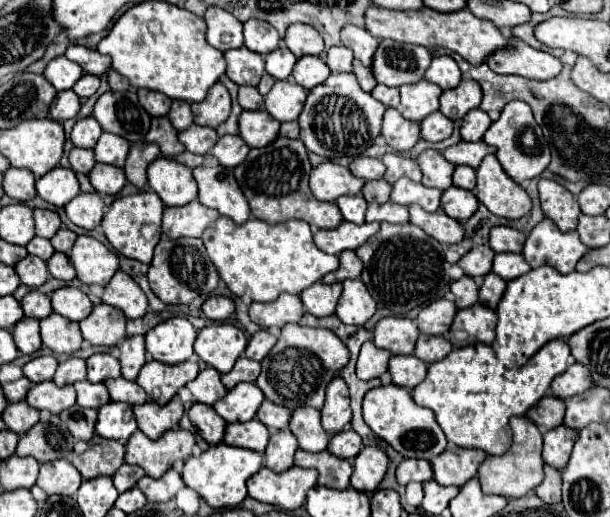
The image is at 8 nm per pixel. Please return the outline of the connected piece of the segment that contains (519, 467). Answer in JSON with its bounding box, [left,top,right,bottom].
[478,416,542,498]

